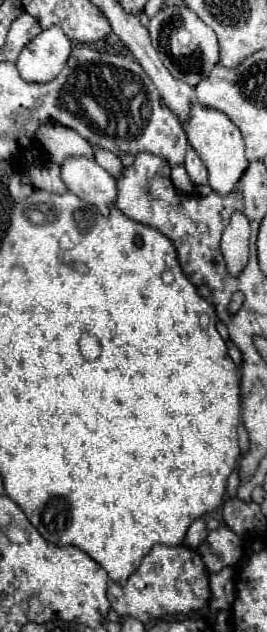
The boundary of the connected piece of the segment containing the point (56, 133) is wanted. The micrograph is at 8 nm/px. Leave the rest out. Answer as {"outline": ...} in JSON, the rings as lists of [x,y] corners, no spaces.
{"outline":[[[46,123],[38,129],[38,141],[48,153],[50,161],[62,165],[68,157],[88,157],[94,159],[92,145],[82,139],[76,131],[62,127],[60,123]]]}

